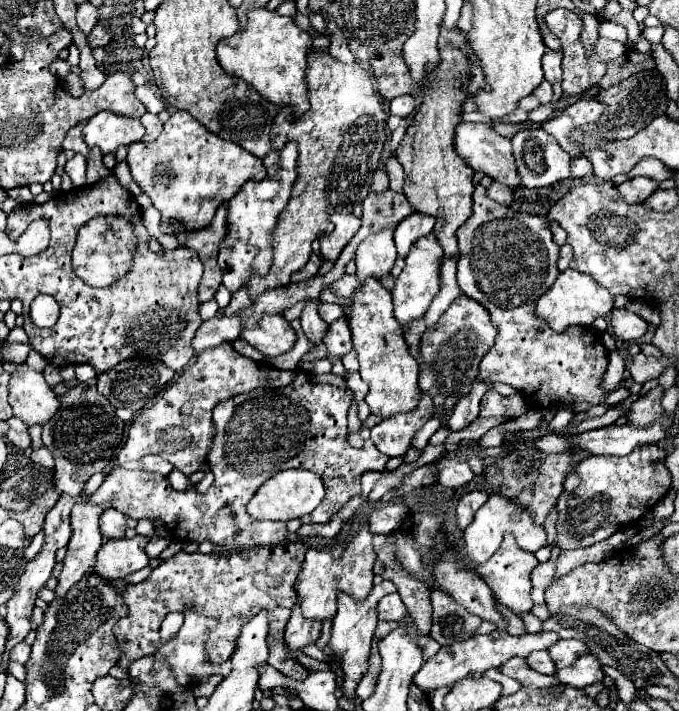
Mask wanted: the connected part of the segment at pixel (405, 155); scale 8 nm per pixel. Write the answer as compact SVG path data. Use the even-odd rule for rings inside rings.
M458 28L454 30L440 30L440 38L438 38L438 48L440 48L440 64L436 66L436 72L432 72L432 84L428 84L428 92L424 92L424 100L416 112L416 120L412 120L412 128L406 130L406 136L396 152L398 162L404 166L406 170L406 184L404 184L404 194L410 202L410 206L414 208L414 212L418 214L428 214L436 218L434 224L434 236L440 242L442 250L444 250L444 258L442 262L446 262L448 258L458 258L458 240L456 240L456 230L470 218L472 214L472 192L474 192L474 184L472 184L472 168L468 168L464 164L464 160L460 160L460 156L456 156L454 148L452 148L452 130L456 128L456 124L460 122L460 104L464 98L472 96L472 92L476 92L478 88L484 86L484 76L480 72L480 66L476 64L476 56L472 56L472 50L466 44L466 34L460 32Z

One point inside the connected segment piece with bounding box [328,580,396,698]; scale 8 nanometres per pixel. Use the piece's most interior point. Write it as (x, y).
(355, 622)

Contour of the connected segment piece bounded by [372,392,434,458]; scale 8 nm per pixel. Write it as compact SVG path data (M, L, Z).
M422 392L418 406L410 412L394 414L372 428L372 442L386 456L404 456L412 436L424 426L424 422L434 414L432 396Z

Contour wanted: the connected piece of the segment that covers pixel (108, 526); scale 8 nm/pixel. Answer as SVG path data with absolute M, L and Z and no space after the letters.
M108 508L102 516L100 516L100 528L102 528L102 534L106 538L124 538L126 530L128 530L128 524L126 524L126 514L114 510L114 508Z

